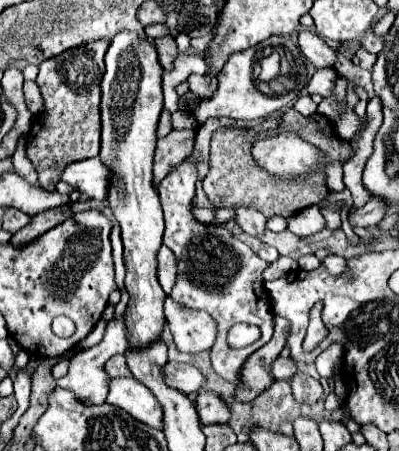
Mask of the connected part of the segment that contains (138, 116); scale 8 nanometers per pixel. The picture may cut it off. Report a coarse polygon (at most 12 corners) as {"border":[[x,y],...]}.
{"border":[[153,42],[105,54],[99,156],[121,224],[129,346],[159,340],[163,210],[151,184],[163,110]]}

